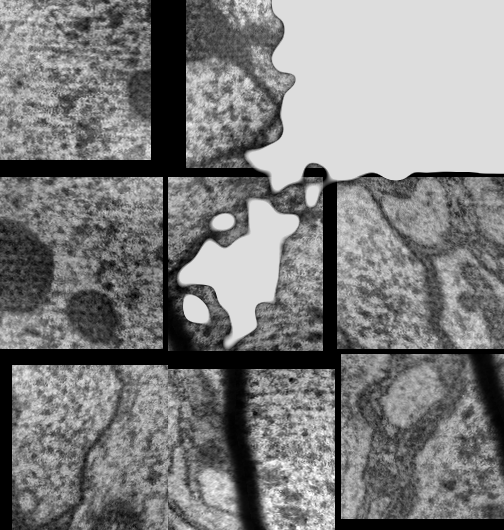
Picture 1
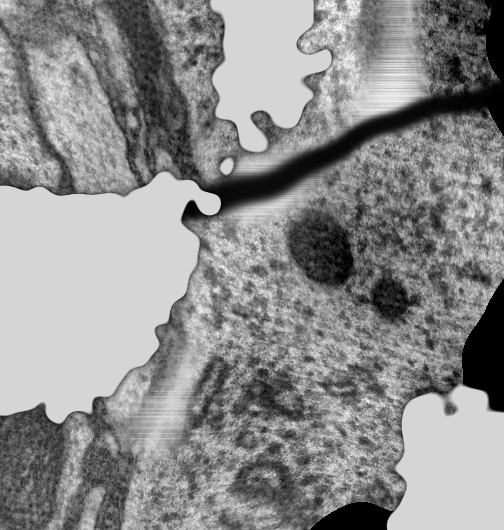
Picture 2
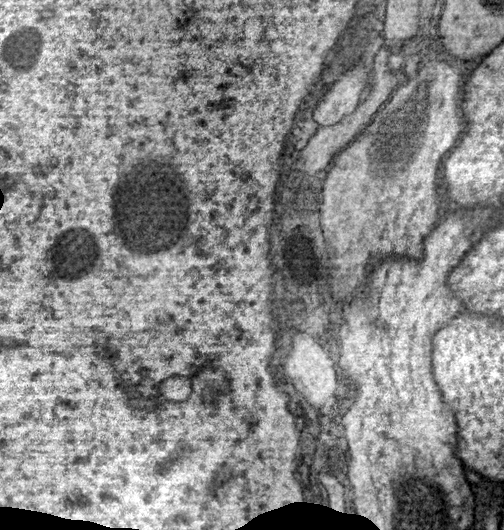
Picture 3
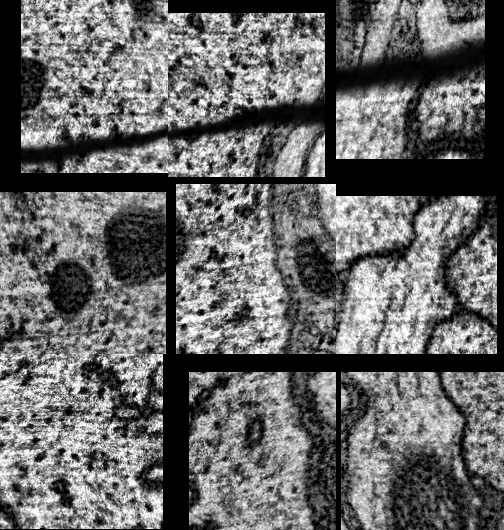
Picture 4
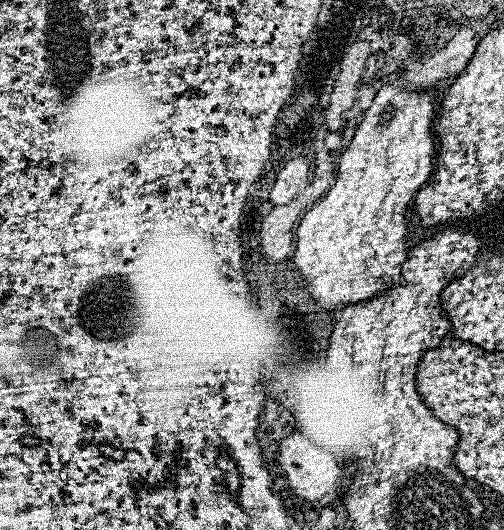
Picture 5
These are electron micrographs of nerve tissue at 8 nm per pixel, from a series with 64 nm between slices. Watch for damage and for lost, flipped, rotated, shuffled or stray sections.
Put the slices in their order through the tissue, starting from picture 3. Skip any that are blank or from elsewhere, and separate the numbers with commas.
3, 1, 4, 5, 2

